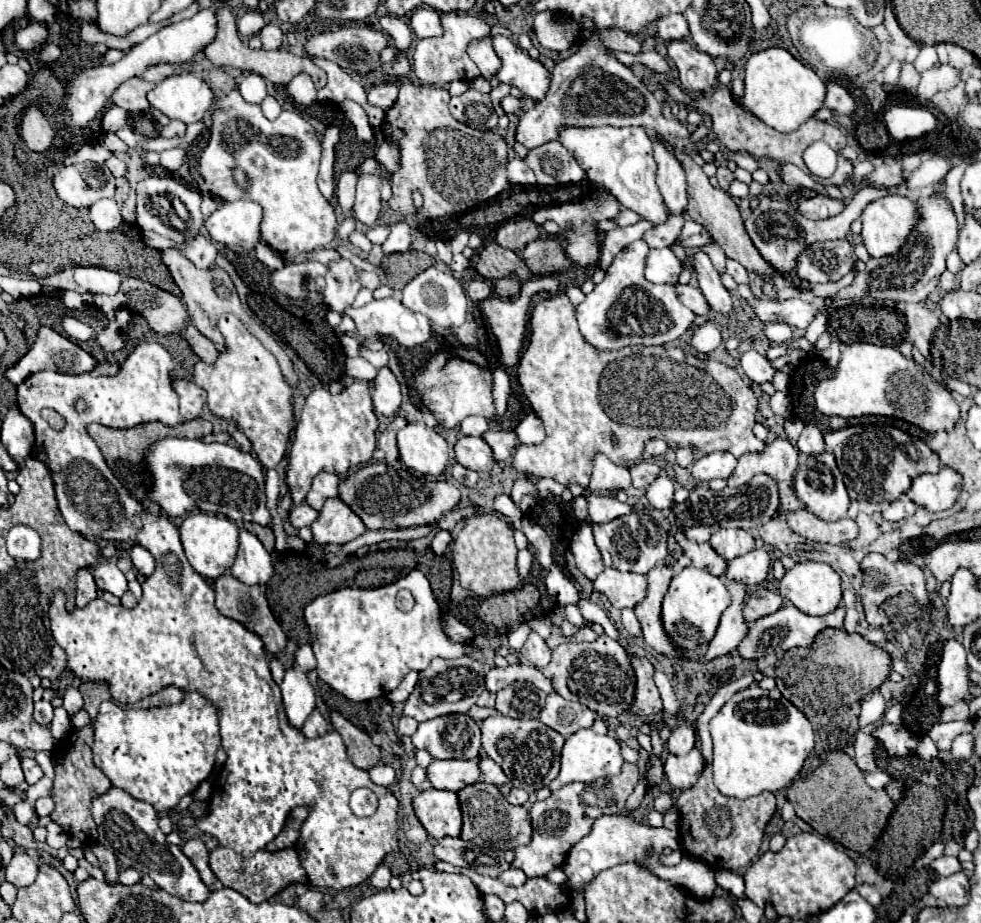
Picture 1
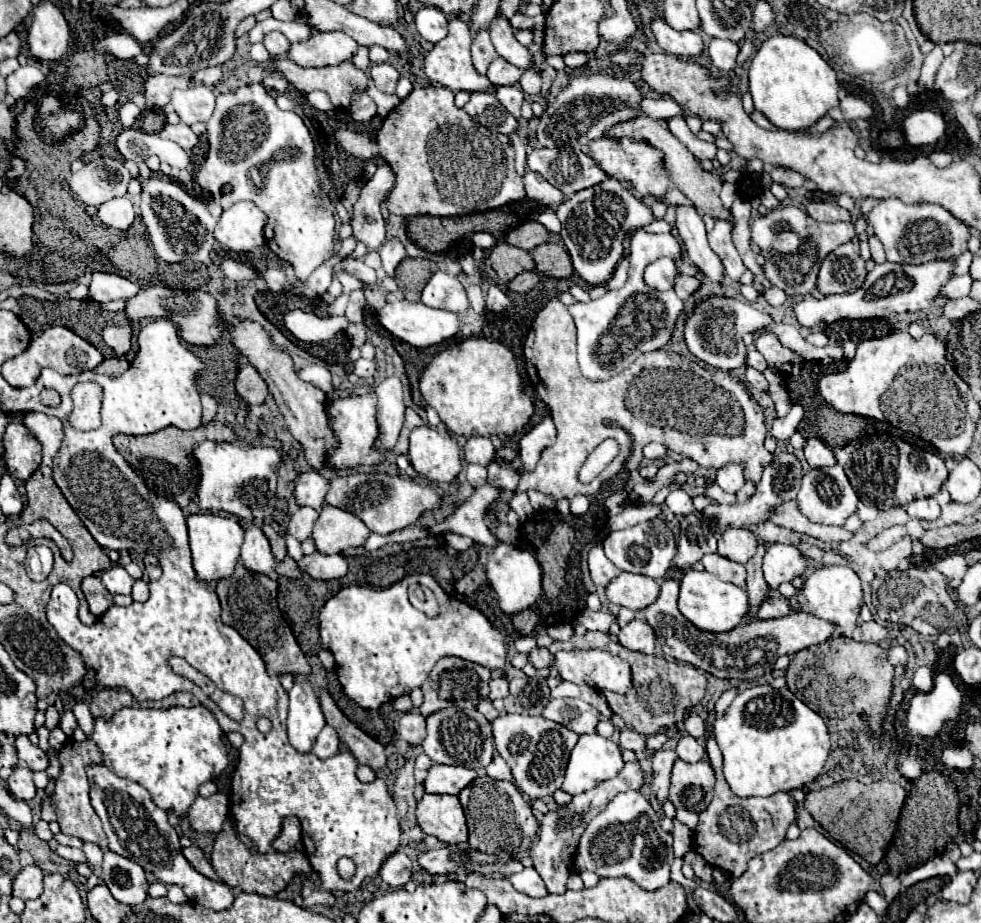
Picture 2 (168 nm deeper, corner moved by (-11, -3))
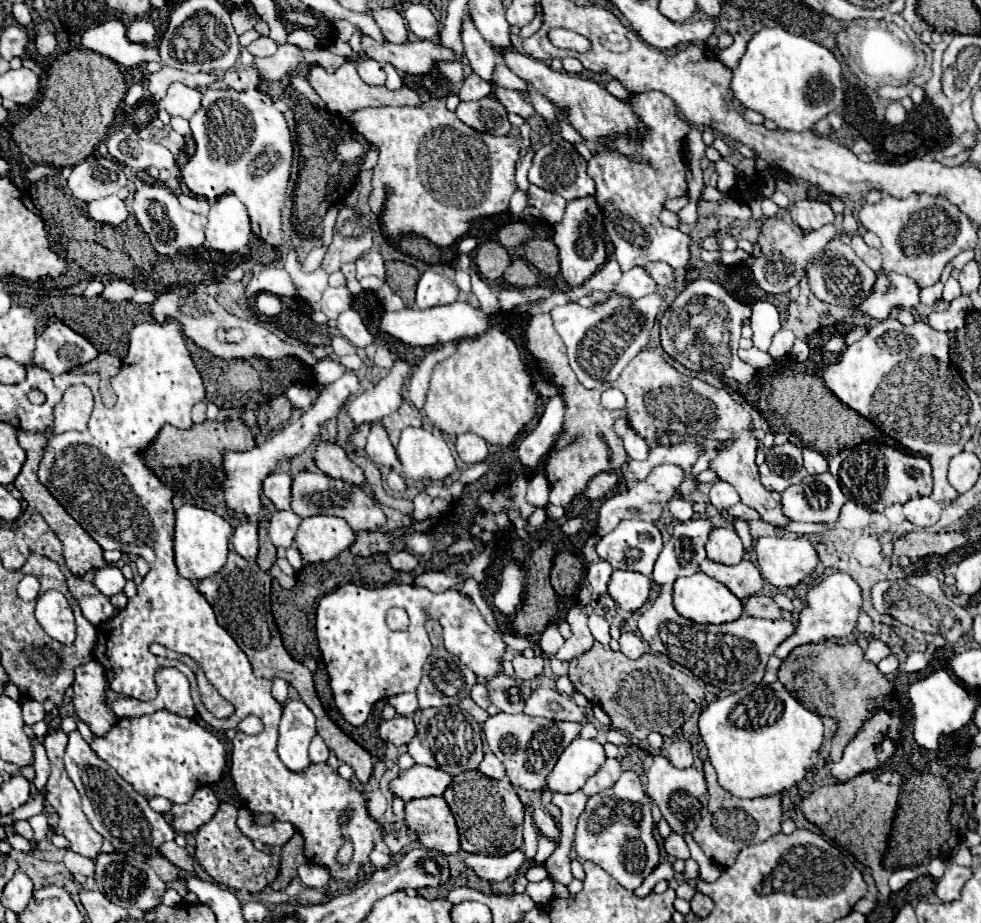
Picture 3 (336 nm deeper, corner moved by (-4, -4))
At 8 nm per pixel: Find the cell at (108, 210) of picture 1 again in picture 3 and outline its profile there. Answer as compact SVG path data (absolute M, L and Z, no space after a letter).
M117 195L99 199L99 201L91 201L87 205L87 213L91 219L101 221L101 223L109 223L109 225L119 225L129 215L125 209L125 203Z

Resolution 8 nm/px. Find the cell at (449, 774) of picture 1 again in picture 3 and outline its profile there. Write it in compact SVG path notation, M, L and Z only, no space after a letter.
M413 765L411 769L399 773L391 783L389 789L395 797L403 799L405 803L419 797L443 795L447 785L451 783L451 775L427 765Z

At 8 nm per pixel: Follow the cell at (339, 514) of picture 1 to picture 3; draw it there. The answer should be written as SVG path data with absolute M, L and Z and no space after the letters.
M307 517L301 521L293 539L293 547L305 563L325 563L349 549L355 541L355 531L339 517Z

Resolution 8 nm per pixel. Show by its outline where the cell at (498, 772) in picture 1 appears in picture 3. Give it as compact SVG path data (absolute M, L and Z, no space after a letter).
M491 751L485 753L485 759L481 761L479 771L481 771L483 775L491 777L491 779L503 779L503 777L505 777L505 767L503 767L503 763L501 763Z

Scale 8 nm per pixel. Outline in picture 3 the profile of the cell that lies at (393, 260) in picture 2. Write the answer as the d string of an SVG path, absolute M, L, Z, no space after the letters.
M369 251L365 255L361 255L357 261L357 277L365 277L365 275L375 275L385 279L385 261L381 257L379 251Z

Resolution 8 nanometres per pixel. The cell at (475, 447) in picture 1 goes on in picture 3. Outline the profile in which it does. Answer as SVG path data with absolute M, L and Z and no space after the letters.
M475 433L459 435L457 441L455 441L455 449L457 449L461 461L467 463L467 465L481 463L487 457L487 443Z

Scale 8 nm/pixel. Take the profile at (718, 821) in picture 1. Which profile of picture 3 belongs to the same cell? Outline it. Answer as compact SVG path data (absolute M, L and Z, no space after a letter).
M705 763L705 779L709 789L709 815L697 825L697 829L693 831L693 839L697 841L697 845L703 849L707 857L711 857L723 867L731 867L735 863L737 853L743 847L763 843L781 831L783 809L781 809L781 799L777 795L739 799L719 787L717 775L711 763Z

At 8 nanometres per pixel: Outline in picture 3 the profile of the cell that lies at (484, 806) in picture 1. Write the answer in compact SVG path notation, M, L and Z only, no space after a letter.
M467 771L453 777L443 793L461 835L461 849L479 855L507 855L523 845L525 807L509 779L489 779L481 771Z

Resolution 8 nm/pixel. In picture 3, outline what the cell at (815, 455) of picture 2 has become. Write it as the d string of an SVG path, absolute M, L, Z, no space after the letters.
M807 447L803 449L803 465L809 475L821 475L827 471L827 459L821 453Z

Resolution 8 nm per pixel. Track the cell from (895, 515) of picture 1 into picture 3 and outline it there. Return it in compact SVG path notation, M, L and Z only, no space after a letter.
M917 497L917 499L911 499L903 505L903 513L913 525L929 527L939 521L941 507L931 497Z

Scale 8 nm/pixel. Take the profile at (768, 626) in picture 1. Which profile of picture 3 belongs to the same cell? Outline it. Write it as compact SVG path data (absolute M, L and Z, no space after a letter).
M663 587L659 597L651 603L647 611L639 617L639 633L649 643L653 653L665 653L675 663L687 667L709 685L719 687L721 691L735 693L743 687L757 685L763 679L765 665L769 655L783 643L789 635L795 633L795 625L779 619L757 619L757 617L739 617L731 623L721 625L697 625L685 617L681 617L671 601L671 587Z

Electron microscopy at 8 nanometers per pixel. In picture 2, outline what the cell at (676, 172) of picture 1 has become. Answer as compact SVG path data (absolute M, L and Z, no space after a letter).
M676 206L676 228L682 236L686 252L692 264L712 282L722 284L724 280L724 266L716 252L710 248L702 216L694 206Z

